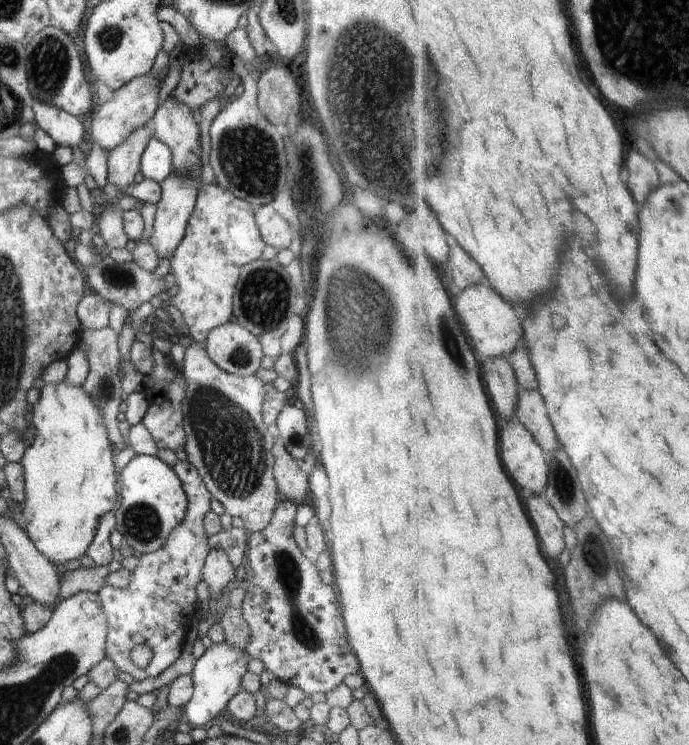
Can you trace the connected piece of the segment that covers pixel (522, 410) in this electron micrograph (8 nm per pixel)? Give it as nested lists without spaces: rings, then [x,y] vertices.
[[[521,390],[519,407],[517,408],[517,419],[522,421],[528,430],[537,438],[549,455],[558,448],[558,434],[554,430],[550,412],[546,408],[546,400],[538,390]]]

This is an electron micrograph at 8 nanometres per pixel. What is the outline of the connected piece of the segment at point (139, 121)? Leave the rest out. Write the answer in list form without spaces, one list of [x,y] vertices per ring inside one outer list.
[[[150,74],[128,82],[113,92],[112,98],[95,109],[93,112],[90,134],[94,145],[100,146],[108,154],[121,145],[134,131],[150,125],[158,106],[158,82]]]

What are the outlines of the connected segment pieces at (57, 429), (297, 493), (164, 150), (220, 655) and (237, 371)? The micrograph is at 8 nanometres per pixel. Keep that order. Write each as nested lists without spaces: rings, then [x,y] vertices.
[[[64,379],[57,384],[41,382],[38,387],[38,401],[29,408],[30,432],[20,462],[25,470],[26,498],[22,512],[32,544],[61,570],[68,560],[78,559],[86,552],[102,516],[118,506],[118,475],[112,459],[117,448],[109,440],[102,411],[82,385]]]
[[[290,454],[275,457],[273,475],[279,492],[282,492],[288,500],[302,500],[307,496],[309,475],[298,467],[295,458]]]
[[[152,136],[141,156],[140,172],[146,179],[152,179],[160,184],[172,172],[171,158],[172,153],[168,146]]]
[[[226,641],[219,643],[208,643],[207,649],[202,656],[196,659],[191,677],[193,680],[193,695],[192,698],[186,703],[184,708],[185,718],[184,721],[188,722],[191,728],[194,727],[206,727],[219,720],[219,714],[222,710],[226,710],[228,701],[240,690],[241,680],[244,673],[247,671],[248,661],[251,656],[245,649],[236,648]]]
[[[232,321],[213,328],[208,333],[204,348],[216,366],[239,377],[256,374],[265,355],[260,341]]]

